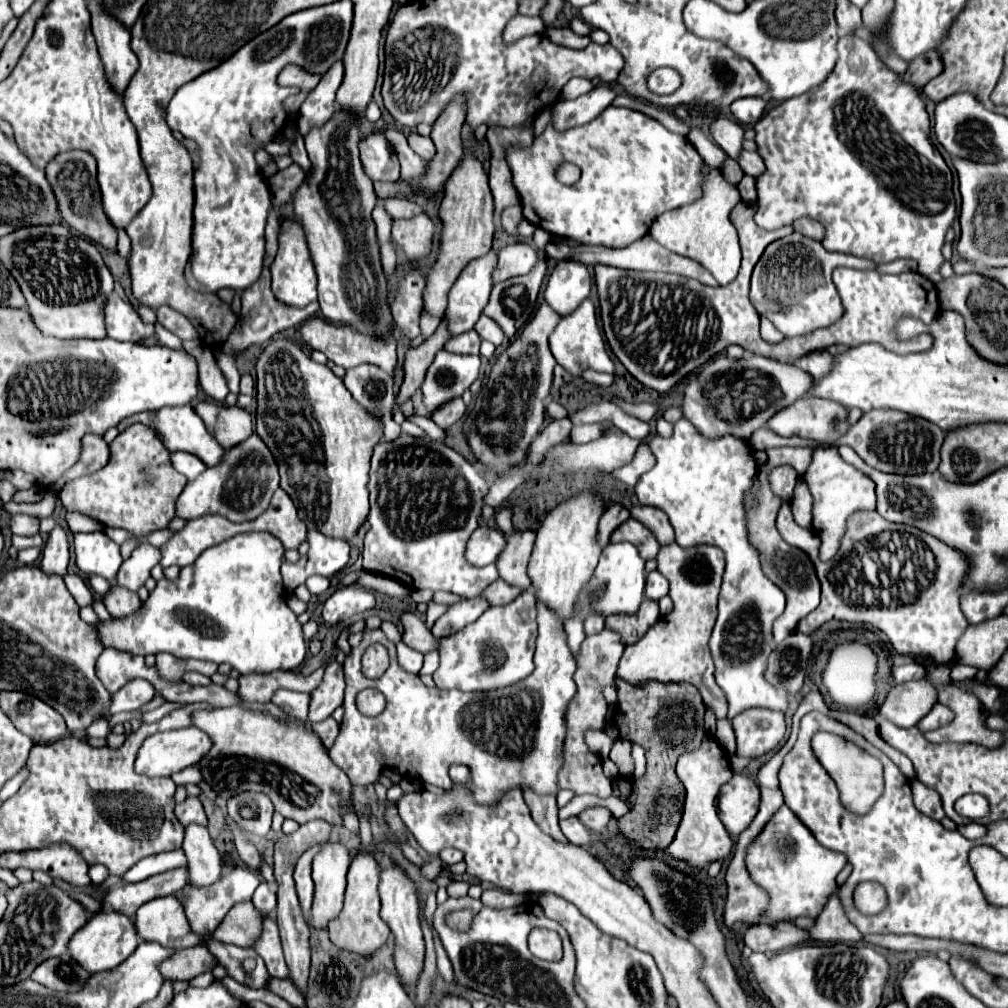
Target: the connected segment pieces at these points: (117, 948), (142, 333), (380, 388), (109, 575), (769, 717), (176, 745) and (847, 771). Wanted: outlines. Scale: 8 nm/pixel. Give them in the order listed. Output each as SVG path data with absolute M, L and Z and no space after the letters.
M101 910L87 920L85 928L81 928L77 936L73 936L73 940L69 942L69 954L75 960L79 960L83 968L89 968L89 972L95 974L95 972L117 968L135 952L137 946L139 946L139 936L135 928L135 918L115 912L115 910Z
M115 292L109 296L105 304L105 324L107 324L107 336L113 340L139 342L143 338L151 338L155 332L153 326L141 322L133 306L121 300Z
M361 364L357 368L347 370L343 382L351 392L351 396L361 406L365 406L375 418L379 418L383 426L383 440L395 440L401 434L401 428L393 420L393 408L395 408L393 380L385 376L381 368Z
M89 532L75 534L75 556L77 568L87 576L103 576L109 582L115 582L119 566L123 562L119 554L119 546L105 536L105 532Z
M749 708L737 714L733 720L737 736L737 754L757 758L771 752L785 736L785 716L779 710Z
M179 728L179 730L167 730L167 732L157 732L149 736L135 758L135 772L145 774L145 776L171 776L173 772L179 772L181 768L197 764L205 752L209 752L209 738L203 736L199 728Z
M817 732L811 740L811 748L821 762L821 766L829 772L829 776L835 780L839 792L841 792L841 802L845 808L857 814L869 812L869 806L881 796L883 792L883 768L877 758L855 746L853 742L847 742L845 738L829 732Z

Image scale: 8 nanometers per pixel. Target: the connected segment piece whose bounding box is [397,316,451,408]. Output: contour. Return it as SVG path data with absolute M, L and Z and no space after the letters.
M445 316L441 318L439 328L435 330L433 336L429 336L421 346L411 348L405 356L405 380L401 384L401 392L397 396L397 408L409 400L413 396L413 392L421 386L421 380L425 378L427 368L431 366L435 354L445 346L445 342L451 338L449 328L447 328L447 320Z

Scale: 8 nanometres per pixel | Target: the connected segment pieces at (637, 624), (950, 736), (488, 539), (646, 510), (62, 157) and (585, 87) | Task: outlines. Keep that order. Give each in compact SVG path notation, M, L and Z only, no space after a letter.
M645 598L635 614L613 614L605 620L605 626L621 632L625 644L633 644L645 636L645 632L661 618L659 604L655 600Z
M941 686L939 702L955 712L953 722L947 728L939 728L935 732L925 733L931 743L942 742L975 742L983 746L997 746L1001 742L1001 734L985 728L985 718L989 710L979 704L979 700L967 692L959 692L953 686Z
M479 526L473 532L473 536L469 538L465 556L471 564L487 566L497 560L497 556L503 552L505 544L507 542L505 542L505 536L501 530L489 528L489 526Z
M633 504L631 506L631 516L637 518L641 524L645 524L661 544L669 544L675 540L673 536L673 526L669 524L669 518L661 508L655 506L643 506L643 504Z
M67 150L57 154L45 168L49 182L53 184L61 208L63 220L75 228L79 234L99 242L101 246L109 250L117 250L117 230L105 220L105 214L101 212L101 194L99 194L99 184L97 184L97 168L95 168L95 158L89 152L83 150Z
M573 77L563 87L562 94L566 100L571 100L583 95L594 88L592 82L583 77Z

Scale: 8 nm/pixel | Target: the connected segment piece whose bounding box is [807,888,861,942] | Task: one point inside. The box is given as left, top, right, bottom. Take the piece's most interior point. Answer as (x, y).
(831, 925)

